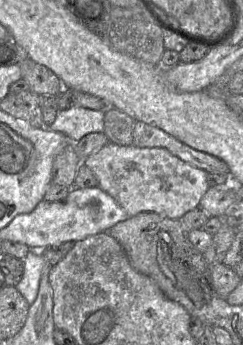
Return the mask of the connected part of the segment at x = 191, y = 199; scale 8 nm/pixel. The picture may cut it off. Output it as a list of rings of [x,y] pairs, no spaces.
[[[108,142],[83,163],[96,176],[98,187],[110,195],[128,217],[151,212],[179,220],[199,207],[201,198],[214,183],[206,171],[182,161],[164,148],[139,148]]]

